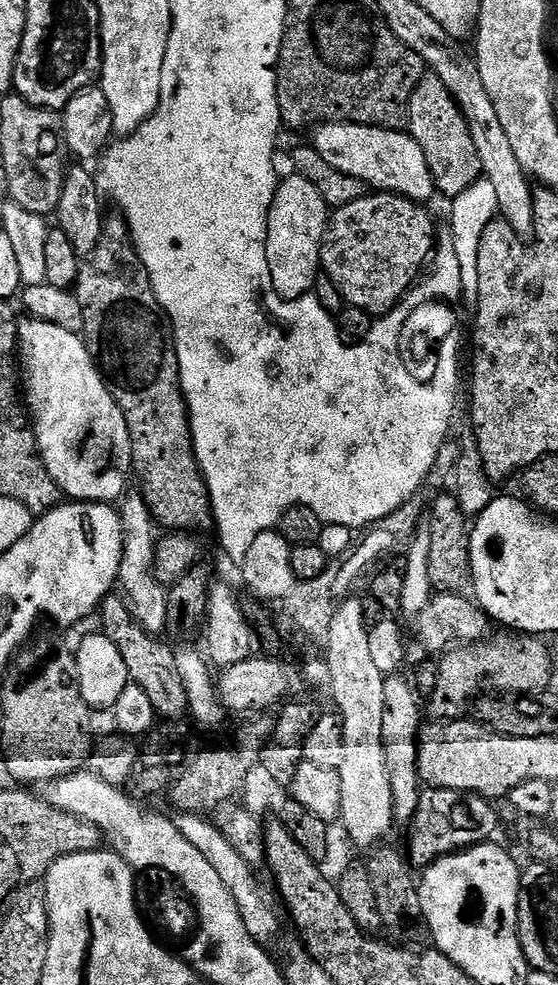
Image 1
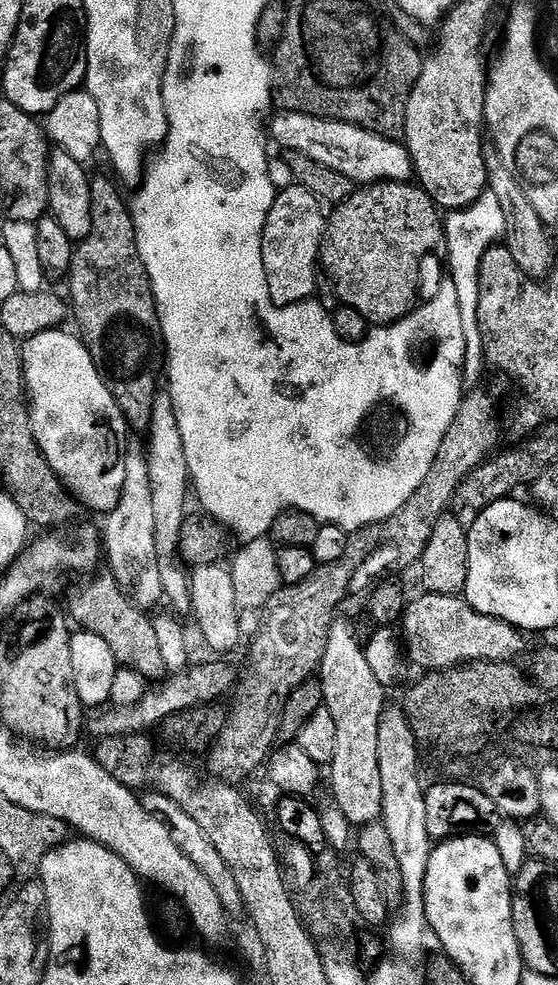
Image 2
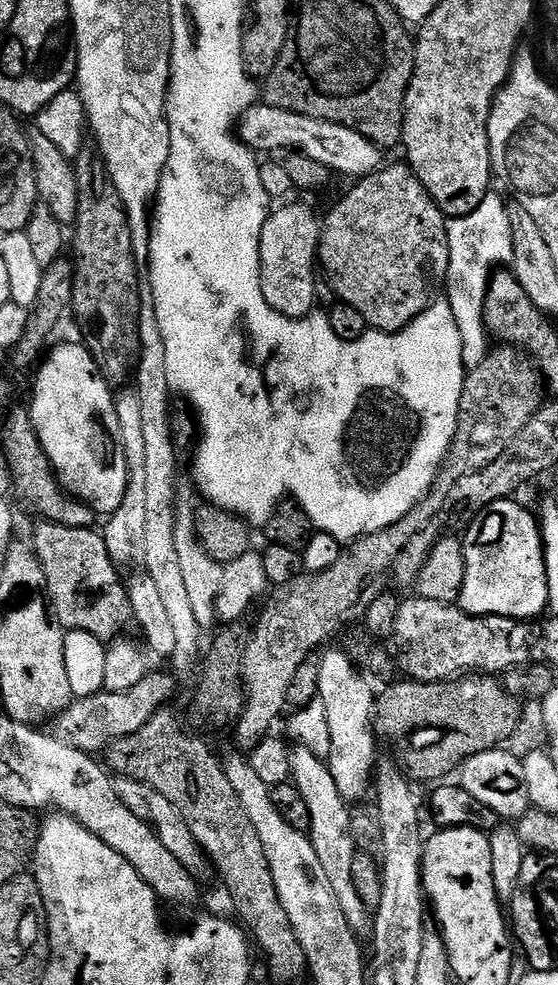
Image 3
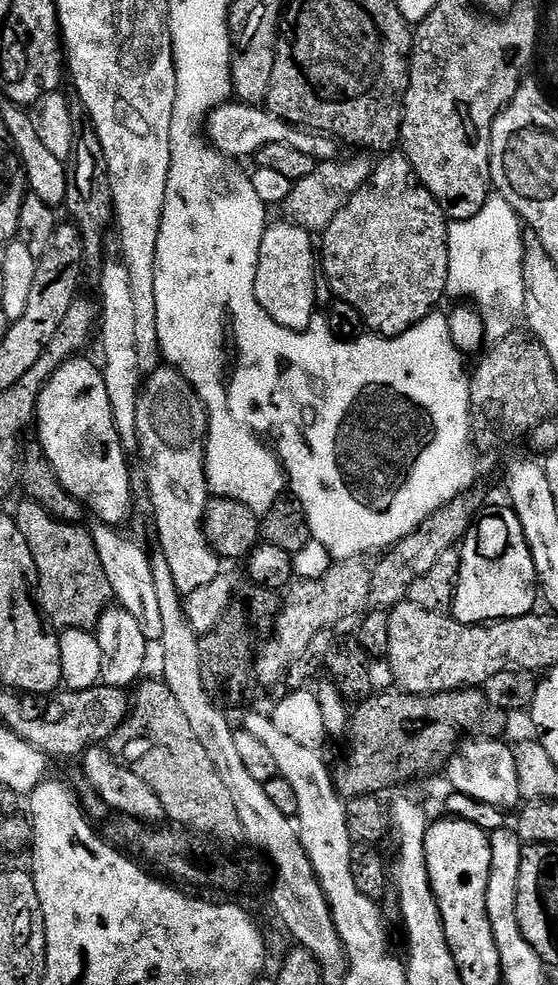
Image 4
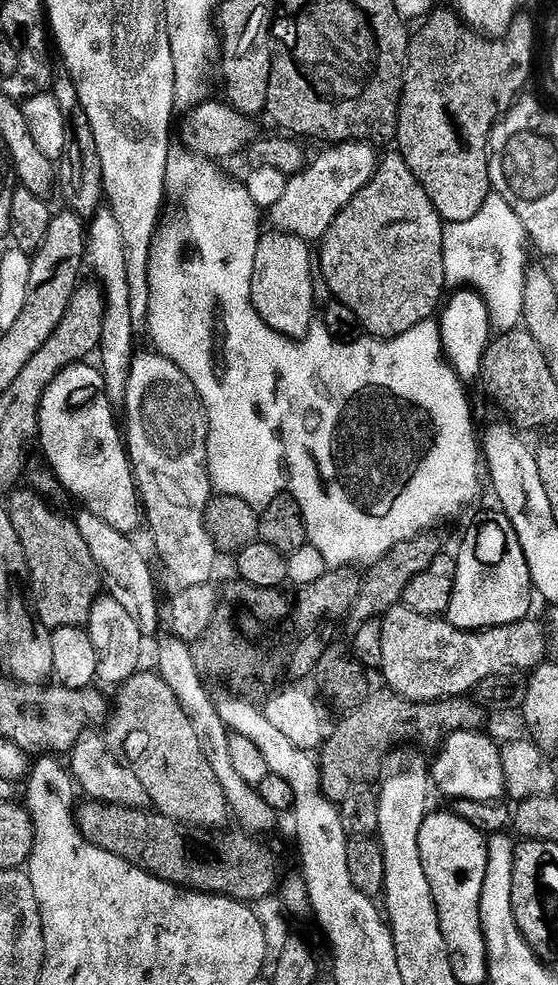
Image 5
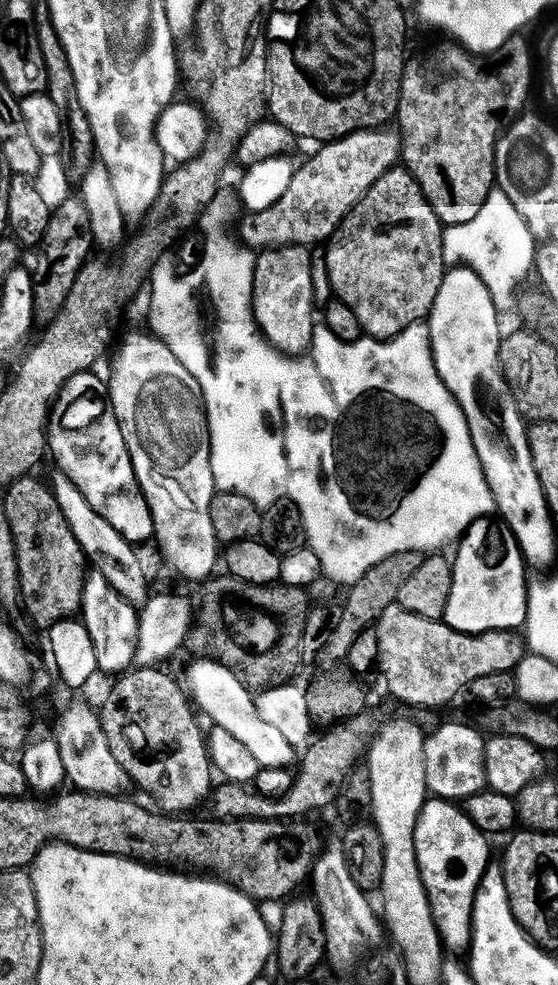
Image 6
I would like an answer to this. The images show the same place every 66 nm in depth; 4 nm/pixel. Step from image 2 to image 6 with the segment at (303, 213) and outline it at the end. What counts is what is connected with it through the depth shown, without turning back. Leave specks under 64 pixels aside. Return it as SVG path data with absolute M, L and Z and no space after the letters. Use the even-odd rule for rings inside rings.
M272 248L256 256L256 269L252 279L252 309L256 324L265 340L277 352L300 358L311 349L314 335L312 311L318 305L314 298L312 252L306 248Z

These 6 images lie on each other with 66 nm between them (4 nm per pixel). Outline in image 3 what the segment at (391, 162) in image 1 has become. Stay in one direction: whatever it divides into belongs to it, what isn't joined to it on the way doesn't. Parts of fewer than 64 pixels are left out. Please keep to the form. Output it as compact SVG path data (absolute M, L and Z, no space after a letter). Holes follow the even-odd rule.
M266 102L253 104L243 116L239 117L238 136L239 139L244 141L245 146L251 148L257 154L276 152L279 148L284 148L283 150L295 150L306 154L310 158L314 158L314 162L322 162L322 166L326 166L333 173L339 174L341 172L344 176L352 176L351 178L368 176L371 172L377 172L382 167L382 159L380 160L382 149L374 142L367 140L362 134L358 134L341 124L331 124L318 118L294 114L290 110L271 108Z

